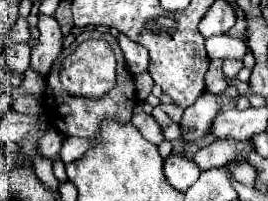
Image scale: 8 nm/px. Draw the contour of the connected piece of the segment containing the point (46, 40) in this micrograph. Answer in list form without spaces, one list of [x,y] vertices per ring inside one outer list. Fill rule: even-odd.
[[[40,16],[40,22],[38,22],[38,30],[40,30],[40,36],[32,48],[32,62],[30,66],[40,74],[40,76],[46,76],[54,64],[54,60],[60,56],[62,52],[62,30],[60,30],[60,24],[52,18],[52,16]]]

